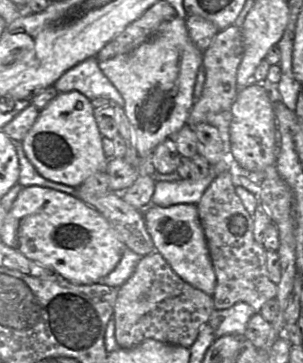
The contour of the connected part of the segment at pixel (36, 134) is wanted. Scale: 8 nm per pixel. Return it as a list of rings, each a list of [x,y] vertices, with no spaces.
[[[75,90],[59,92],[40,110],[21,143],[27,158],[41,176],[78,188],[91,175],[106,172],[109,158],[104,154],[102,135],[93,111],[91,100]]]

